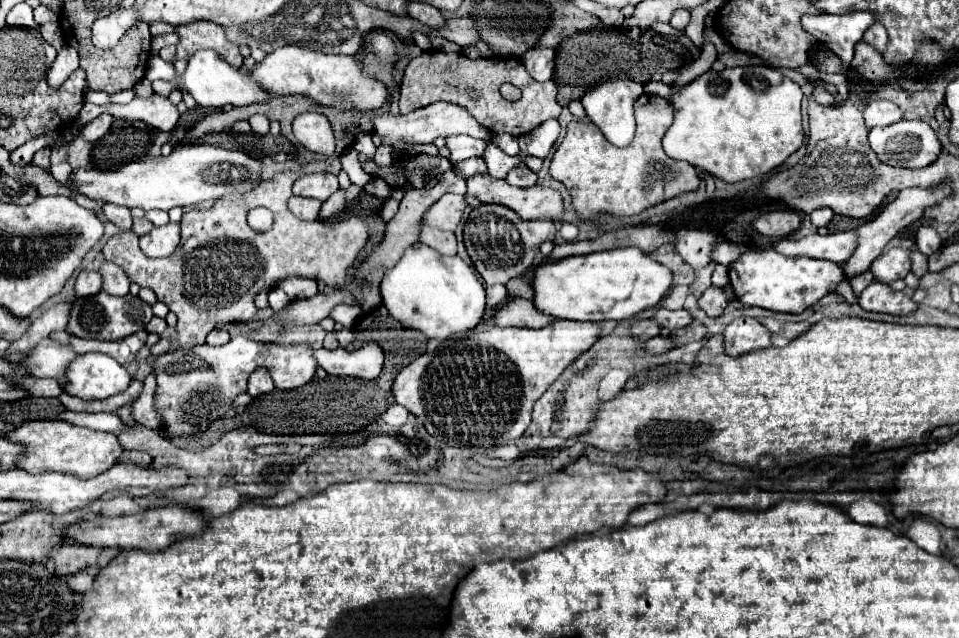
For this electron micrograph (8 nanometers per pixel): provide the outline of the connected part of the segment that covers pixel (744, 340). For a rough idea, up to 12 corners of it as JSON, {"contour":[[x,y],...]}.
{"contour":[[752,317],[722,335],[730,357],[770,347],[770,331]]}

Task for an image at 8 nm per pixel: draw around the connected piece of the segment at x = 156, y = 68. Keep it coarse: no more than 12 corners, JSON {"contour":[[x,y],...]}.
{"contour":[[152,55],[146,65],[150,81],[164,79],[178,85],[174,67]]}

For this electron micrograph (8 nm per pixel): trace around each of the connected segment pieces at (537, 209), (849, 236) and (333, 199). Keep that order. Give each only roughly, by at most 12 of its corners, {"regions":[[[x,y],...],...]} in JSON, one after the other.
{"regions":[[[480,173],[466,179],[468,195],[500,203],[522,219],[556,219],[562,195],[534,185],[512,187]],[[852,231],[780,239],[774,249],[788,257],[844,263],[854,253]],[[344,189],[322,203],[320,217],[336,217],[346,209]]]}

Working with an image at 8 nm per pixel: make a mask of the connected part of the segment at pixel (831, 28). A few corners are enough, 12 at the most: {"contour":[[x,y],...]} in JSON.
{"contour":[[874,13],[806,15],[806,29],[842,67],[876,23]]}

